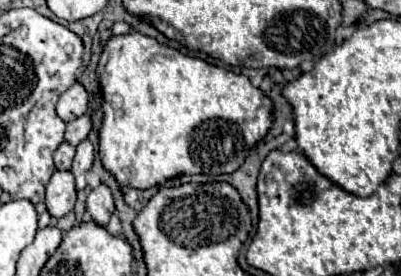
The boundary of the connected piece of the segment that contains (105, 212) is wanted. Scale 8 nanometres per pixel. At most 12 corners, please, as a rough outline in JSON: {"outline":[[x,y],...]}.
{"outline":[[107,184],[93,188],[87,212],[99,226],[107,226],[115,204]]}

